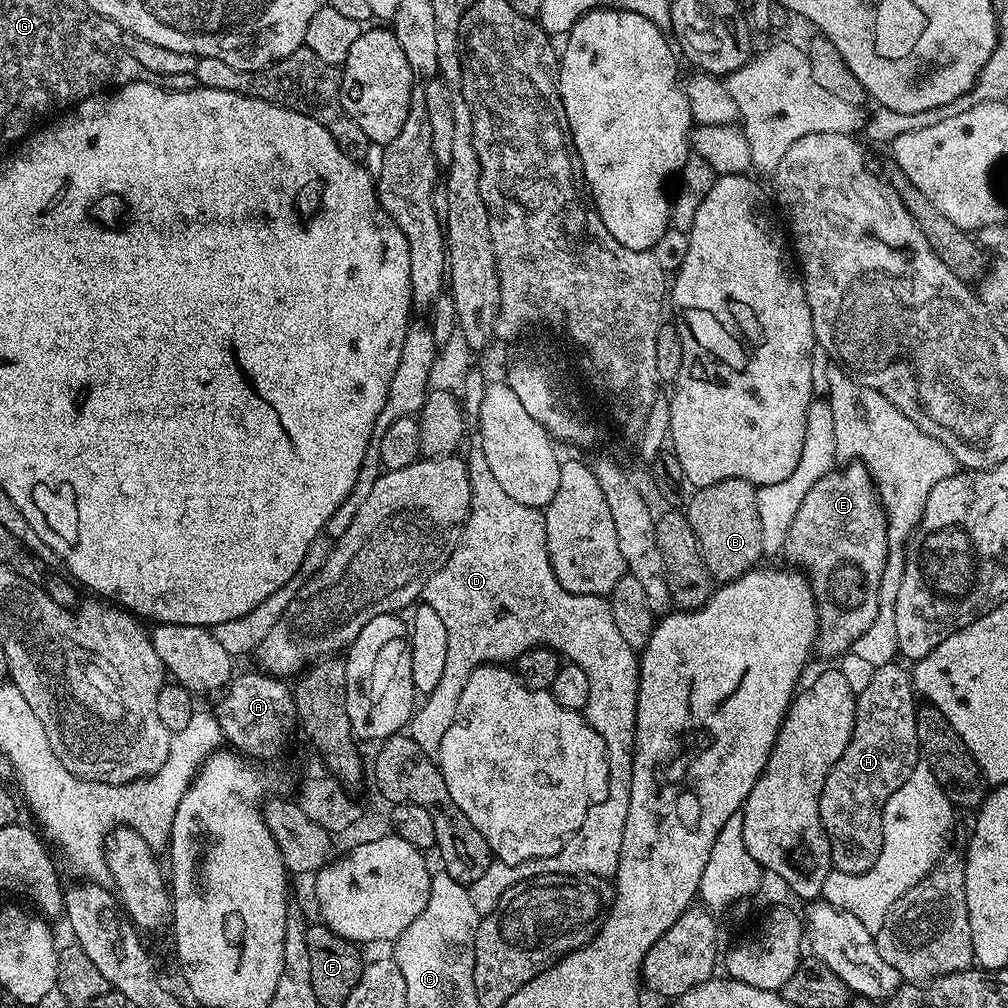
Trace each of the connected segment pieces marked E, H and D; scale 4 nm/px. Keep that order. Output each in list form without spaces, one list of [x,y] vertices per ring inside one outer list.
[[[856,462],[849,463],[847,466],[841,468],[826,473],[824,477],[818,479],[818,482],[815,482],[814,486],[807,491],[806,498],[802,500],[802,506],[798,506],[798,514],[794,514],[794,522],[790,522],[790,534],[786,534],[786,542],[782,549],[782,556],[785,556],[789,560],[785,561],[793,569],[799,570],[807,575],[808,585],[811,586],[812,593],[818,598],[820,605],[820,633],[816,635],[815,651],[819,655],[821,652],[822,655],[833,656],[833,658],[839,658],[845,652],[849,651],[852,643],[858,638],[862,638],[862,634],[866,634],[866,630],[870,630],[870,622],[874,622],[874,618],[878,616],[878,590],[882,582],[884,567],[888,561],[888,517],[884,514],[883,507],[878,499],[876,486],[873,484],[871,476]]]
[[[893,662],[873,668],[870,682],[856,698],[856,717],[850,742],[822,786],[820,817],[830,838],[832,866],[835,871],[851,876],[860,876],[878,862],[878,854],[882,850],[882,834],[886,831],[886,813],[890,798],[908,781],[910,774],[922,760],[916,725],[918,696],[914,691],[909,669],[904,669],[903,666],[905,667],[903,663]]]
[[[479,450],[473,451],[470,459],[472,474],[472,508],[468,511],[468,521],[464,524],[464,533],[460,535],[454,554],[428,579],[422,593],[423,603],[434,608],[442,618],[449,638],[446,650],[445,670],[438,686],[426,696],[426,699],[413,711],[412,719],[406,729],[407,735],[423,752],[439,753],[442,746],[442,734],[450,730],[450,722],[454,722],[454,714],[458,710],[458,698],[462,698],[462,686],[470,678],[475,668],[483,664],[507,665],[514,662],[531,648],[546,647],[559,652],[565,661],[582,666],[586,670],[586,678],[590,678],[590,698],[586,715],[590,726],[598,730],[602,742],[606,746],[606,762],[608,763],[608,797],[601,804],[595,804],[586,814],[582,826],[573,836],[564,842],[563,848],[553,856],[541,860],[527,860],[521,864],[507,864],[493,859],[492,864],[473,884],[467,885],[470,903],[474,910],[483,918],[491,914],[494,906],[498,906],[500,896],[510,886],[521,884],[523,880],[531,880],[538,876],[603,876],[615,877],[618,870],[618,858],[622,850],[622,830],[626,830],[626,810],[630,810],[630,782],[632,767],[636,753],[636,711],[638,710],[638,682],[640,666],[637,653],[626,646],[622,634],[618,634],[618,626],[614,626],[614,614],[610,610],[607,599],[603,596],[579,596],[562,586],[554,574],[554,566],[550,562],[550,554],[546,546],[546,522],[543,511],[539,508],[522,506],[522,502],[514,502],[502,486],[498,486],[494,474],[490,474],[490,466]]]

